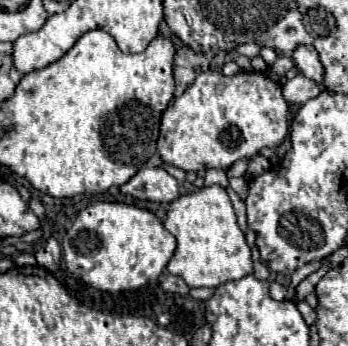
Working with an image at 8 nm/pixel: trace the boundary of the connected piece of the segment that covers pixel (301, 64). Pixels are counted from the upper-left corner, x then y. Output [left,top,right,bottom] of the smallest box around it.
[292,45,324,83]

